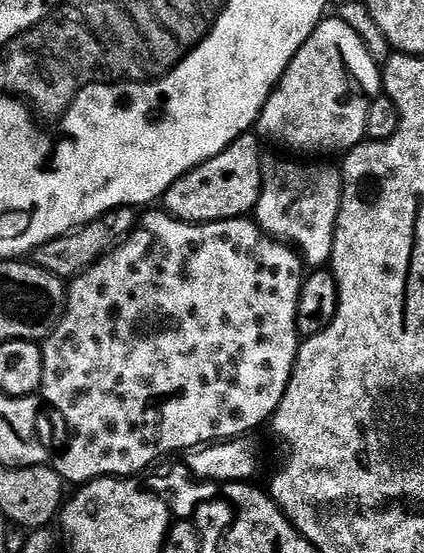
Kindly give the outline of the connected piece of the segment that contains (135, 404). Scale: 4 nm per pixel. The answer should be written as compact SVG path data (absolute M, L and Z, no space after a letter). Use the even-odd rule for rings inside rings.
M155 210L144 211L147 213L138 217L135 228L127 235L127 239L122 240L111 252L106 252L96 264L86 268L66 285L63 316L41 344L43 365L39 392L46 403L48 400L59 411L60 418L67 423L67 428L71 431L71 445L68 446L67 453L53 460L55 471L68 485L87 485L91 480L103 477L131 478L136 475L134 472L146 473L156 462L175 454L171 452L186 453L188 450L201 449L216 442L246 437L251 434L247 432L261 427L262 424L264 427L275 415L281 398L285 398L295 359L299 357L301 337L297 326L297 304L305 279L305 265L296 249L261 231L251 218L218 220L212 224L186 224L184 220L177 220L169 215L166 210L151 211ZM170 276L171 284L175 288L167 292L167 316L172 326L148 335L140 333L139 323L162 312L163 280L169 279ZM182 340L183 348L171 348Z

